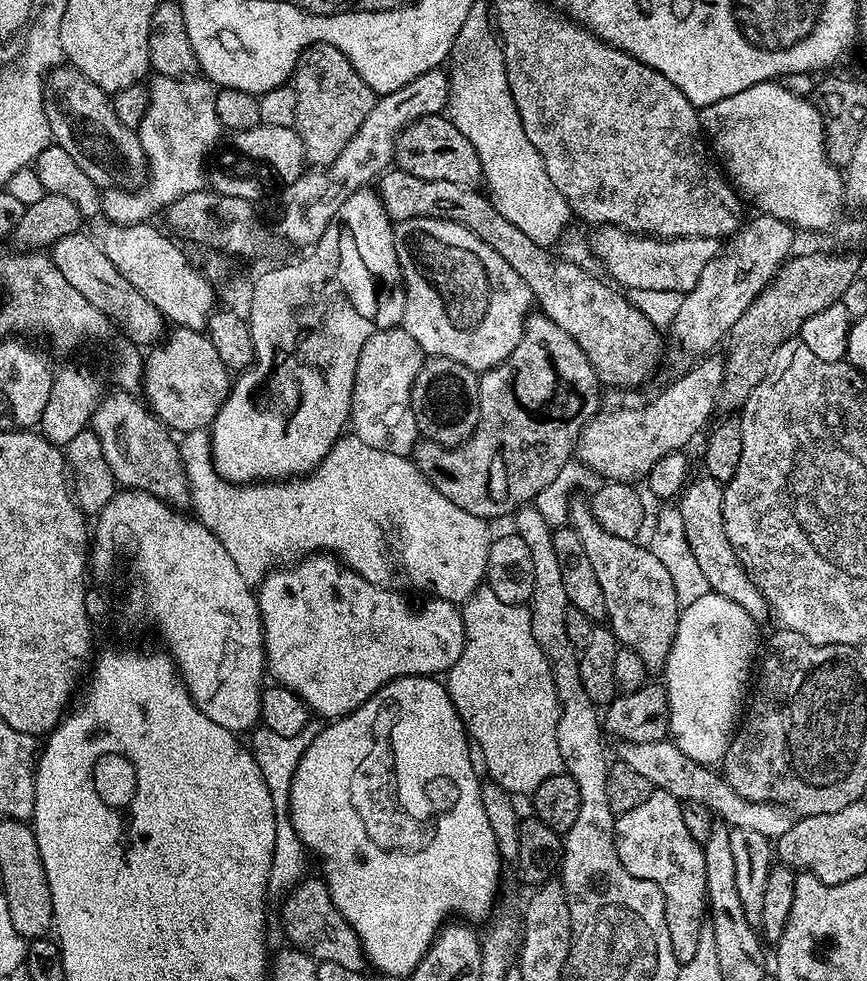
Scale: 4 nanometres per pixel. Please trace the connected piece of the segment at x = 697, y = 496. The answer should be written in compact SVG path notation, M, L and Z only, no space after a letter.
M706 474L701 475L701 480L695 480L678 497L678 507L686 538L690 542L690 550L694 550L694 558L697 559L711 591L730 598L730 602L738 602L738 606L742 606L742 610L746 610L746 614L750 614L753 620L763 621L763 616L770 612L768 601L760 593L755 579L732 547L724 529L724 485Z

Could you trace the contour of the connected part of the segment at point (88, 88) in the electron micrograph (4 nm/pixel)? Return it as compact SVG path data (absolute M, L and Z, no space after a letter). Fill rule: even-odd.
M71 66L53 68L46 77L46 88L51 96L48 121L52 139L58 146L62 146L62 150L66 150L66 154L70 154L70 158L74 158L78 170L82 170L82 174L86 174L86 178L90 178L90 182L94 182L96 187L101 190L140 188L150 172L148 159L142 150L139 135L133 129L122 126L122 122L118 122L118 114L114 114L111 95L103 92L98 86L94 86L94 82L90 82L90 78L86 78L86 74L82 74Z

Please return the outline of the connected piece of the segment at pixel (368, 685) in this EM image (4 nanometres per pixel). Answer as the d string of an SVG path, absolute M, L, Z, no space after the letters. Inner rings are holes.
M313 554L297 559L291 566L280 566L268 573L263 582L258 586L258 599L260 602L260 617L264 627L264 659L267 671L277 685L281 688L289 688L313 713L325 716L325 721L331 722L339 717L348 716L358 706L362 706L382 686L386 686L391 680L397 680L403 676L431 676L439 677L446 674L458 662L458 658L464 649L464 617L457 605L448 600L428 598L421 608L412 609L396 592L387 592L387 587L371 584L366 578L355 574L343 576L340 573L342 564L335 555Z

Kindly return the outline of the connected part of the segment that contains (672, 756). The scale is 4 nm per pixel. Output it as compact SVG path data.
M650 738L646 742L624 742L619 745L619 763L630 766L637 774L642 774L651 782L653 789L674 794L674 798L681 802L694 804L705 804L709 810L717 814L719 819L732 828L748 827L750 830L758 830L769 838L775 838L786 834L790 830L794 819L793 813L785 808L783 804L770 804L768 802L750 802L742 798L742 794L735 792L731 786L724 781L719 771L703 764L696 764L671 739Z

